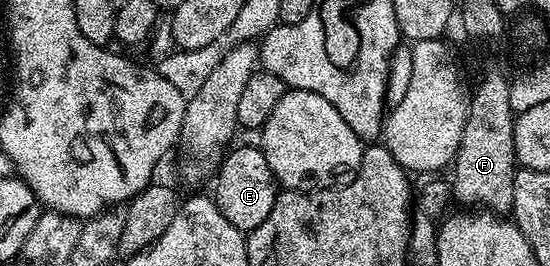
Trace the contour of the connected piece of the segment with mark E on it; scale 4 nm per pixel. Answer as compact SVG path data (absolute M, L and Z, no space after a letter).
M261 146L238 147L230 156L228 155L217 164L218 180L214 183L212 198L220 213L228 217L228 221L236 225L238 231L249 233L264 225L264 221L268 221L268 213L272 213L272 205L276 201L280 187L272 169L268 169L268 161Z

